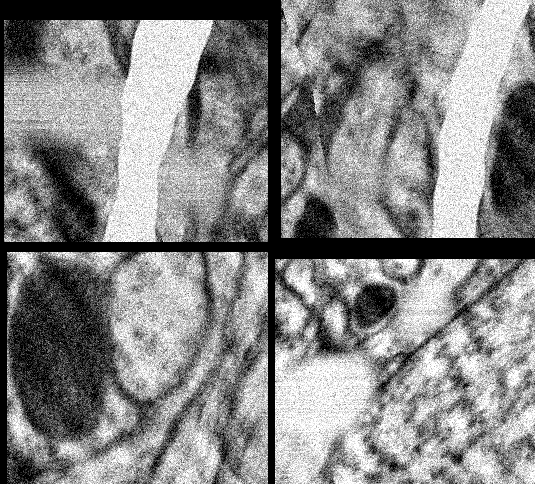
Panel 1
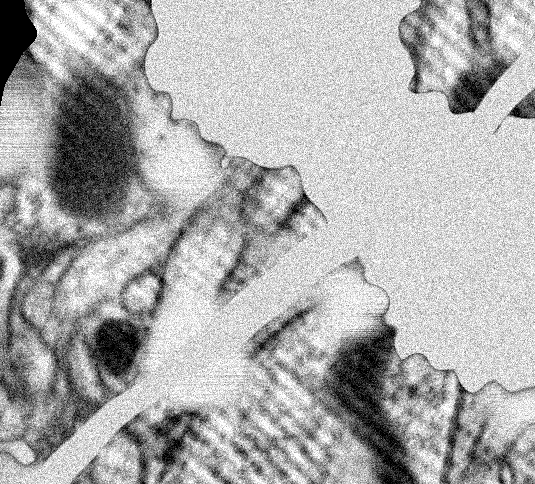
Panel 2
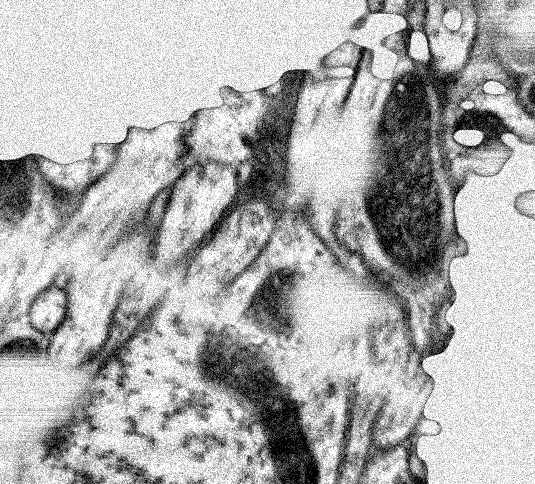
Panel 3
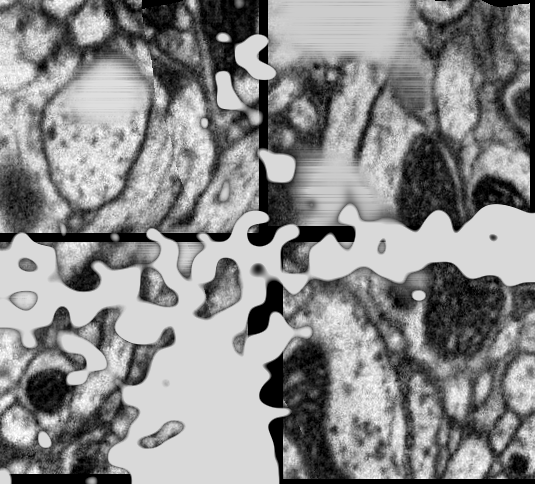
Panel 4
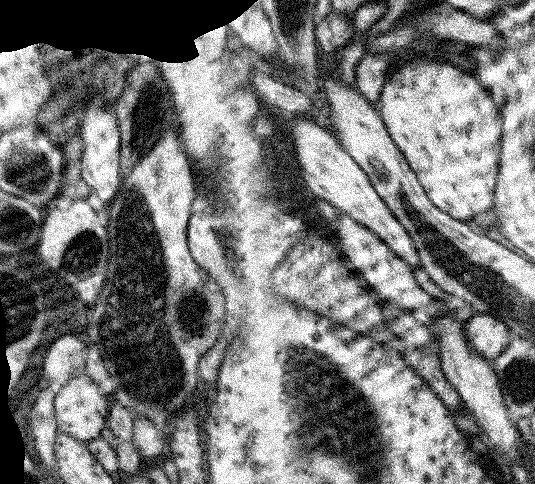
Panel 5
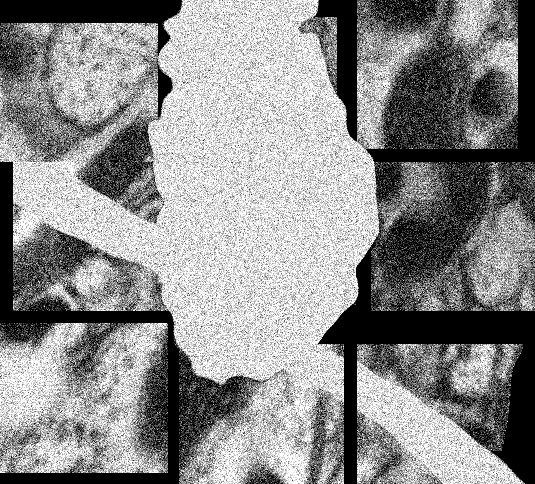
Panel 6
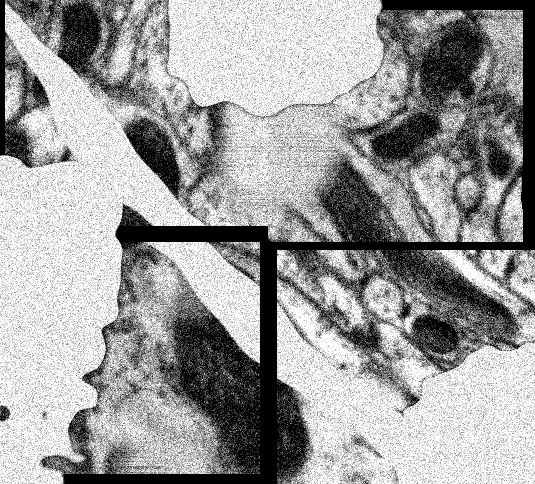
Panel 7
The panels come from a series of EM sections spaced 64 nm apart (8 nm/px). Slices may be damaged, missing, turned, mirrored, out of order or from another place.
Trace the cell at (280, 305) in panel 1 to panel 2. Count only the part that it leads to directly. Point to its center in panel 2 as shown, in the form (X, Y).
(29, 365)

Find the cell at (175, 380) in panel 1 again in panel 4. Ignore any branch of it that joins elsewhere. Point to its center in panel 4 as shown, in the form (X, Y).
(91, 132)

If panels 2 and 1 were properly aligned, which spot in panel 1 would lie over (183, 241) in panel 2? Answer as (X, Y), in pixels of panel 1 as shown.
(166, 459)

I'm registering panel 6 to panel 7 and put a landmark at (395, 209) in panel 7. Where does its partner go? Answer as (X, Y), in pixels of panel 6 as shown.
(76, 164)

